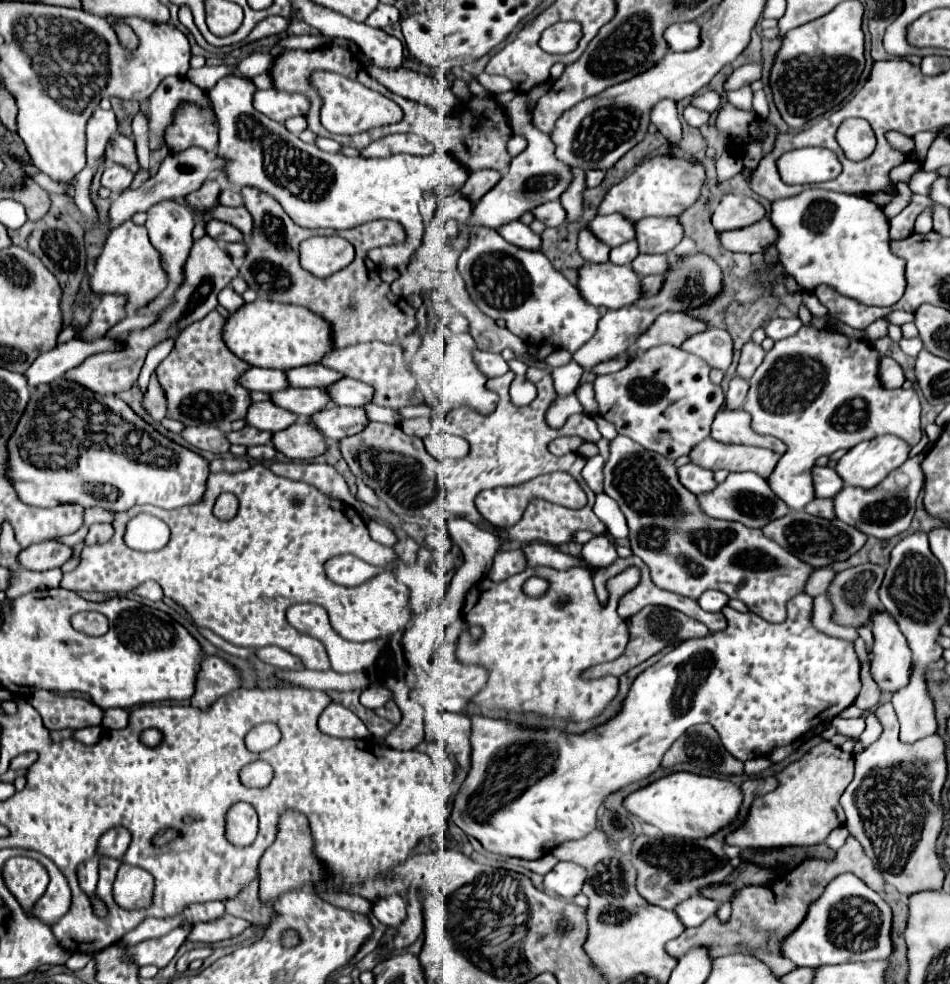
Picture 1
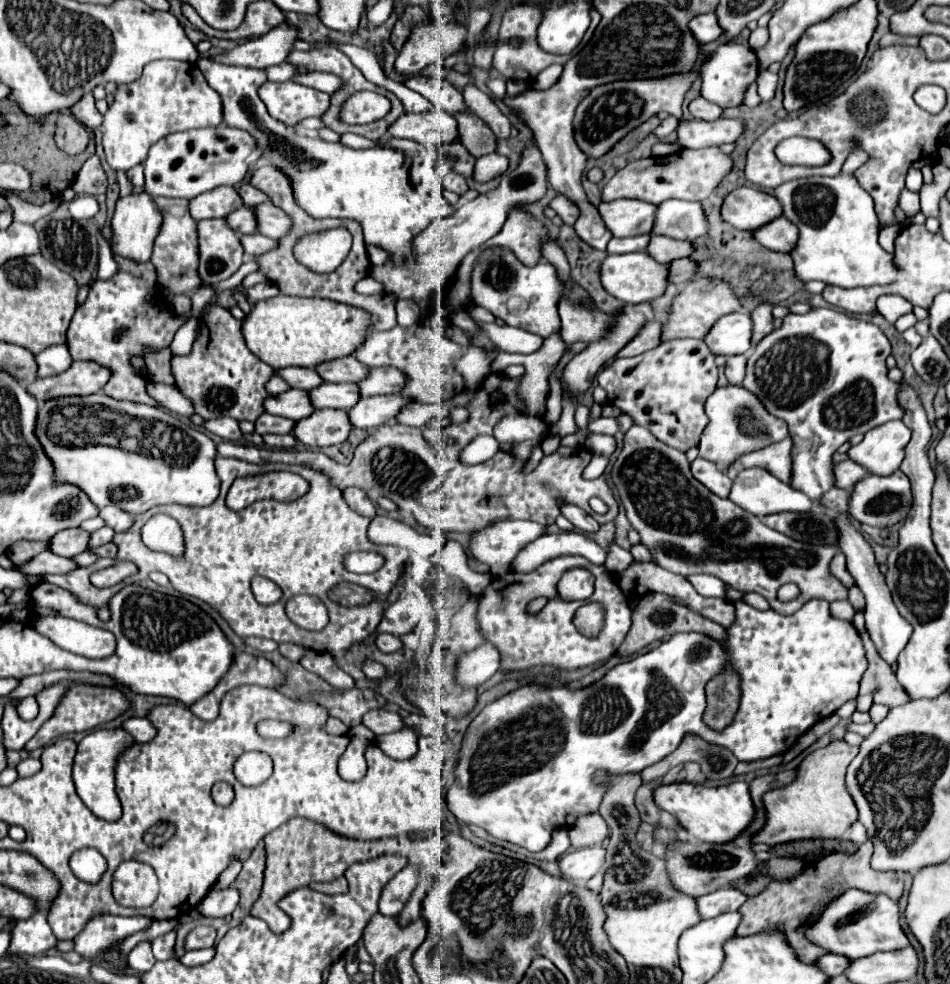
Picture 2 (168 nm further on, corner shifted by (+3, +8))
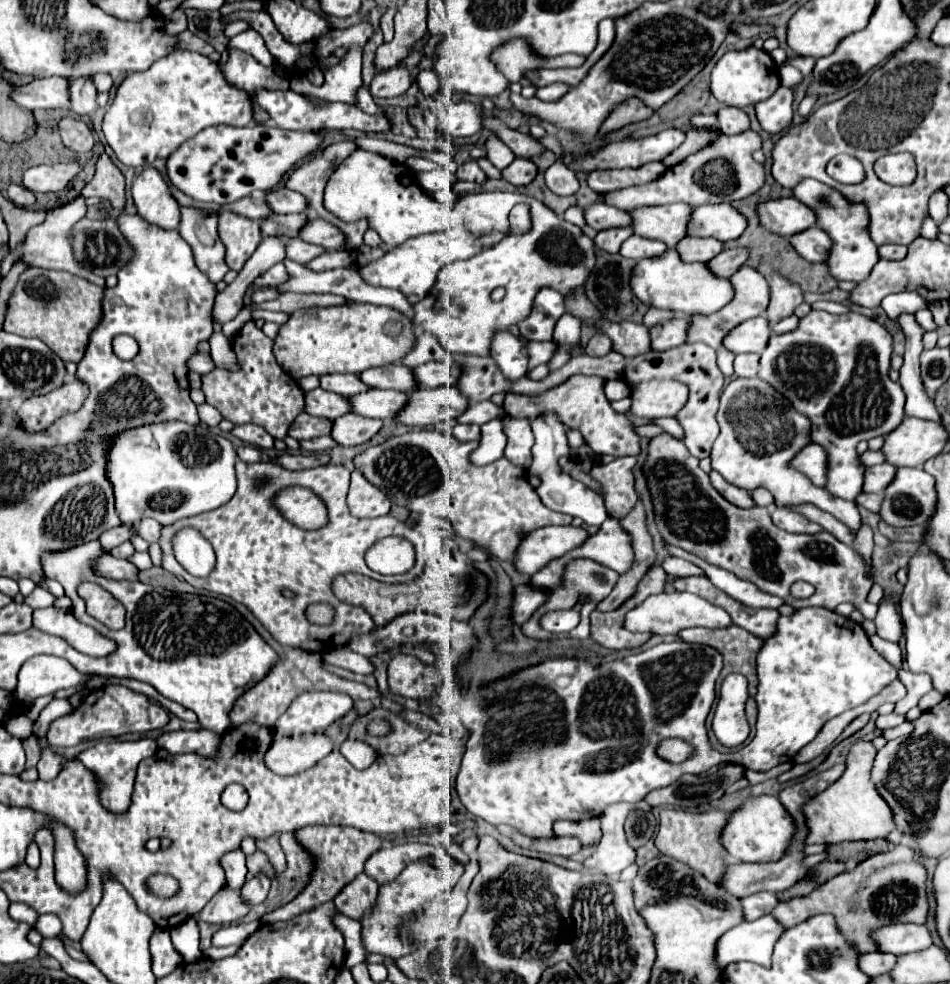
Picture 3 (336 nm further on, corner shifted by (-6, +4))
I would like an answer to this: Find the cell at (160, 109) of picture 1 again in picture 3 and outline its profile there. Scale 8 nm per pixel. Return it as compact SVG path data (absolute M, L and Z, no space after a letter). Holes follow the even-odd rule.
M175 50L173 54L157 60L153 68L145 72L133 72L123 80L115 100L109 104L107 114L103 118L103 134L107 138L107 144L113 148L115 156L125 166L147 168L157 158L167 158L181 142L189 140L191 136L195 136L207 126L213 126L213 124L245 126L249 122L251 122L251 104L247 94L227 84L219 66L213 60L197 52Z

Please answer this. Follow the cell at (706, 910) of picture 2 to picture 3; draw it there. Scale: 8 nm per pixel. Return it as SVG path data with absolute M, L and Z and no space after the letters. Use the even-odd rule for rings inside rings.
M759 892L753 896L741 898L741 908L743 908L743 918L745 920L755 920L757 916L769 914L777 906L777 898L771 892Z

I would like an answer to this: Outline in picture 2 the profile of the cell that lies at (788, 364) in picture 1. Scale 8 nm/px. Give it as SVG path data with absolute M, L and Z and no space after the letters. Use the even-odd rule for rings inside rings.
M814 308L808 314L788 314L780 328L764 336L748 358L744 388L756 392L764 400L768 412L788 422L790 436L796 444L792 462L792 488L804 492L810 500L820 500L824 492L834 488L834 452L854 434L872 430L888 420L900 420L904 410L898 406L898 384L886 374L886 358L890 354L890 340L884 332L856 316L832 308Z

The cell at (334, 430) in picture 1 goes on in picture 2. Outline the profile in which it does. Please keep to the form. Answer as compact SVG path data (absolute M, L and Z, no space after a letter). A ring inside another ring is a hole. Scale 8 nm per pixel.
M400 394L360 398L360 404L348 410L348 416L354 428L376 428L396 418L410 402L412 402L410 398L404 398Z

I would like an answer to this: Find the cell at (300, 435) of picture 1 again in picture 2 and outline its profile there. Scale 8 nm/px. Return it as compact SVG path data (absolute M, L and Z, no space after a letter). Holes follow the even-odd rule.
M316 410L312 416L296 422L294 436L306 446L342 444L352 430L346 410Z

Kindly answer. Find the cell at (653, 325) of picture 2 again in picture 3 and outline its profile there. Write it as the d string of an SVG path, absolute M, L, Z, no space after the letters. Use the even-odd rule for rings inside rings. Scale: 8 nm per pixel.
M673 318L669 322L663 322L663 324L657 324L657 326L649 328L651 350L663 352L663 350L669 350L669 348L685 344L687 326L689 326L689 320Z

